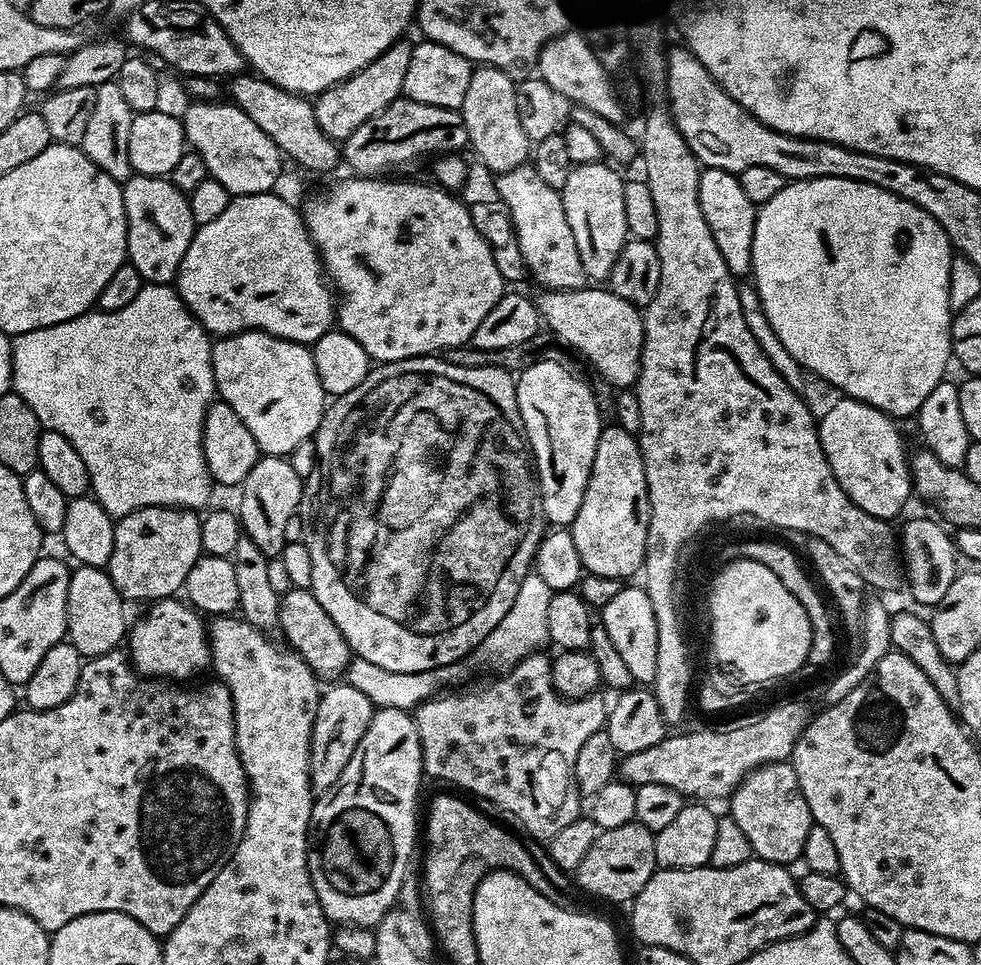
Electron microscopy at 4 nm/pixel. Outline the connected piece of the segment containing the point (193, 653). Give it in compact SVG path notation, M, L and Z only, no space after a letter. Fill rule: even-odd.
M179 599L157 600L151 605L148 616L133 623L126 648L133 668L145 678L163 678L168 682L188 682L205 667L209 667L212 649L208 643L208 629L201 613Z

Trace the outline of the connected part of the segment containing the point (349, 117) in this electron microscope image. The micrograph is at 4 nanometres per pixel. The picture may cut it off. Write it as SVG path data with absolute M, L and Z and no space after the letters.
M401 38L396 43L391 44L382 55L374 58L362 70L358 70L350 78L330 86L325 92L315 97L312 109L314 118L318 126L334 142L343 142L362 126L374 114L386 110L390 102L401 99L404 96L404 83L406 82L406 70L410 67L410 54L412 53L412 44L407 39Z

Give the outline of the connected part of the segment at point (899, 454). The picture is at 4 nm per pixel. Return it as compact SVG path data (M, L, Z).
M840 398L833 408L828 408L818 420L820 445L826 454L826 462L842 490L866 514L874 514L880 520L891 521L904 508L908 496L913 495L910 456L904 453L904 440L896 429L897 421L860 400Z

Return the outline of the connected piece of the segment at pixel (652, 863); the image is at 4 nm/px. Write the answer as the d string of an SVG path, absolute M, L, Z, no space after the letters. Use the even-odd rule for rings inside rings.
M635 822L618 826L614 830L601 831L594 846L590 846L586 853L586 858L582 858L582 866L578 866L574 874L574 880L580 883L579 891L589 892L600 900L635 900L658 870L654 854L655 841L650 829Z

